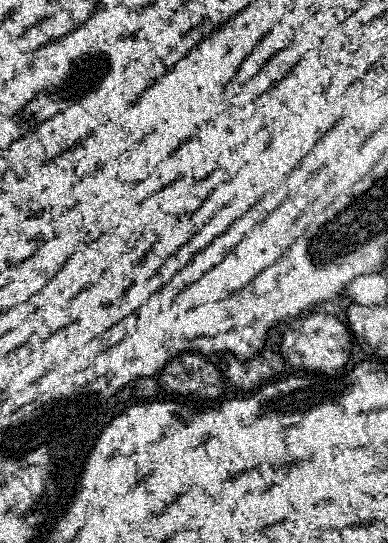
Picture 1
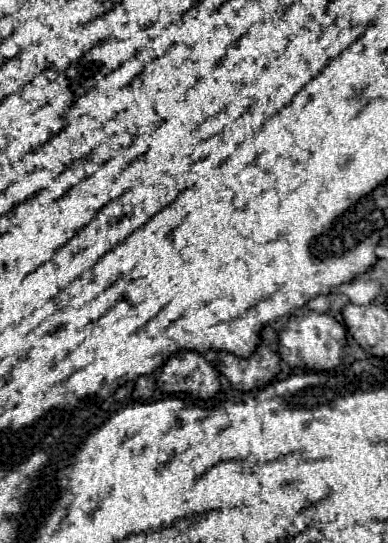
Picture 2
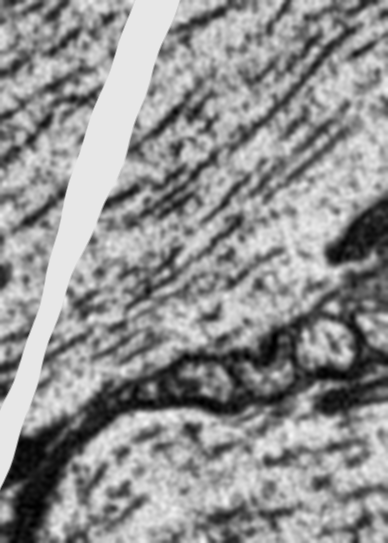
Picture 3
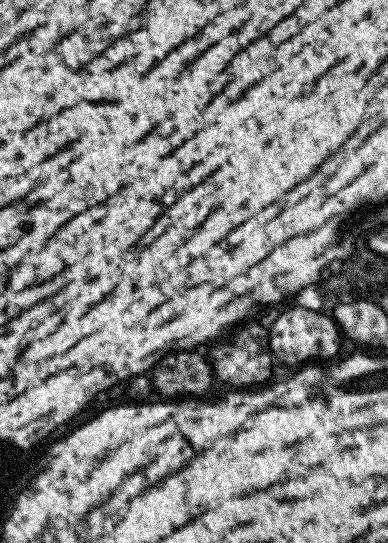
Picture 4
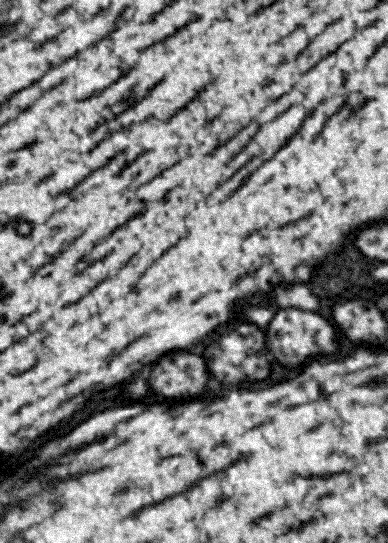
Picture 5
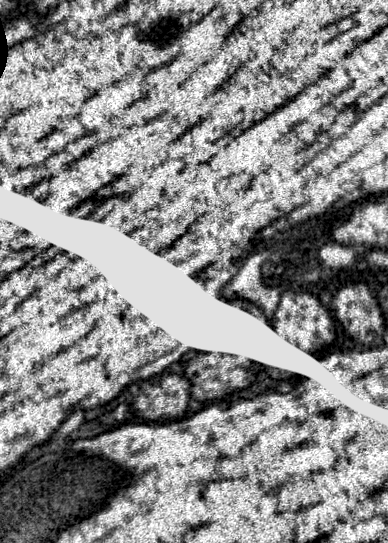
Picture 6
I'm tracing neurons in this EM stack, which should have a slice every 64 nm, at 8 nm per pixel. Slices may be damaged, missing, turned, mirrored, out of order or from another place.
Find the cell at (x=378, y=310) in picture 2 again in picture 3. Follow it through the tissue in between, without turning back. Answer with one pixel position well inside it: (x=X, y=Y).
(x=385, y=332)

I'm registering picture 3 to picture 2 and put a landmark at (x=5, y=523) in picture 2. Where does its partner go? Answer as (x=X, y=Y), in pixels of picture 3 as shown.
(x=19, y=529)

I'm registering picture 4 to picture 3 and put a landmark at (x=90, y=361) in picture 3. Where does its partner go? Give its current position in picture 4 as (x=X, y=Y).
(x=83, y=358)

